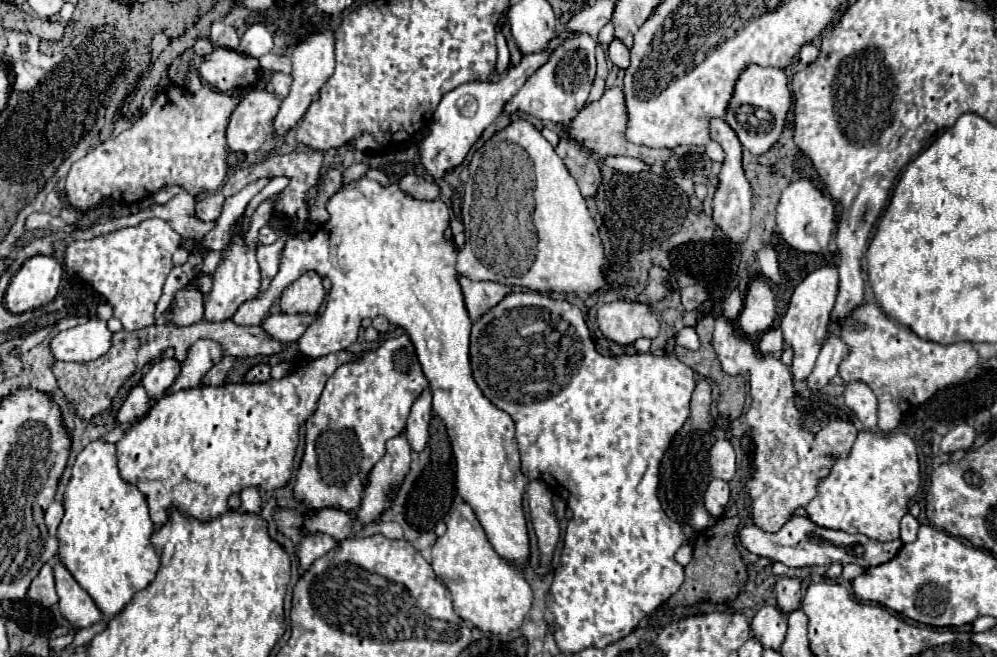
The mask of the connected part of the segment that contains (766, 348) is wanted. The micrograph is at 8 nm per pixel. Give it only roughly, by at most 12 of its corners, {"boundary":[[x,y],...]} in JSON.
{"boundary":[[769,330],[759,342],[763,354],[783,350],[783,332]]}

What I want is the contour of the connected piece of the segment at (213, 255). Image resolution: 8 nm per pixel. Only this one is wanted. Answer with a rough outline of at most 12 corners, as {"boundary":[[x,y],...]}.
{"boundary":[[217,252],[205,256],[199,274],[213,274],[225,256]]}

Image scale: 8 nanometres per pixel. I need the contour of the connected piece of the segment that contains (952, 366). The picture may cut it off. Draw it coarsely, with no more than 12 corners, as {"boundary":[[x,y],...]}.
{"boundary":[[863,302],[837,320],[845,384],[879,400],[879,430],[977,366],[969,342],[921,340]]}

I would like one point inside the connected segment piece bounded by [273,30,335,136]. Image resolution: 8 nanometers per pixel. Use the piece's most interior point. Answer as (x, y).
(313, 60)

